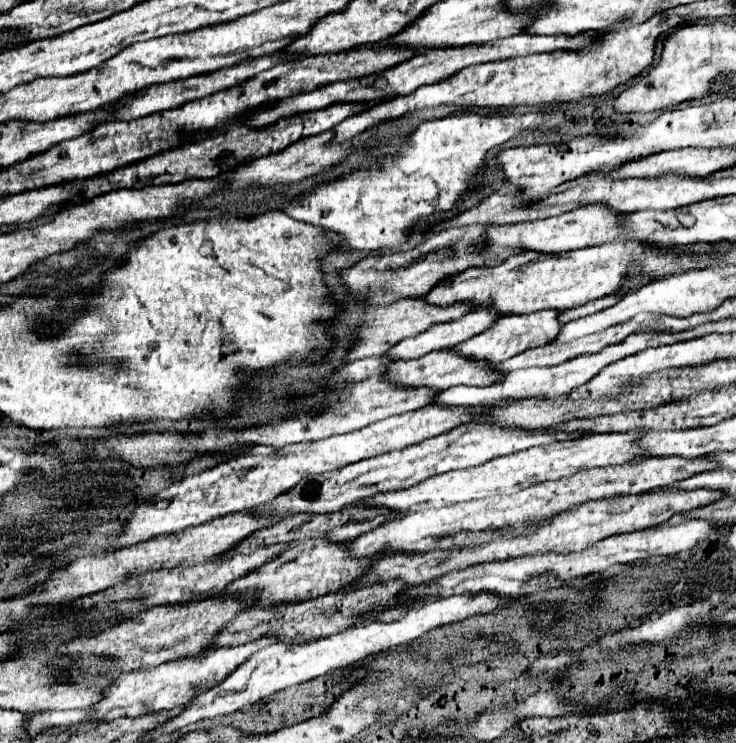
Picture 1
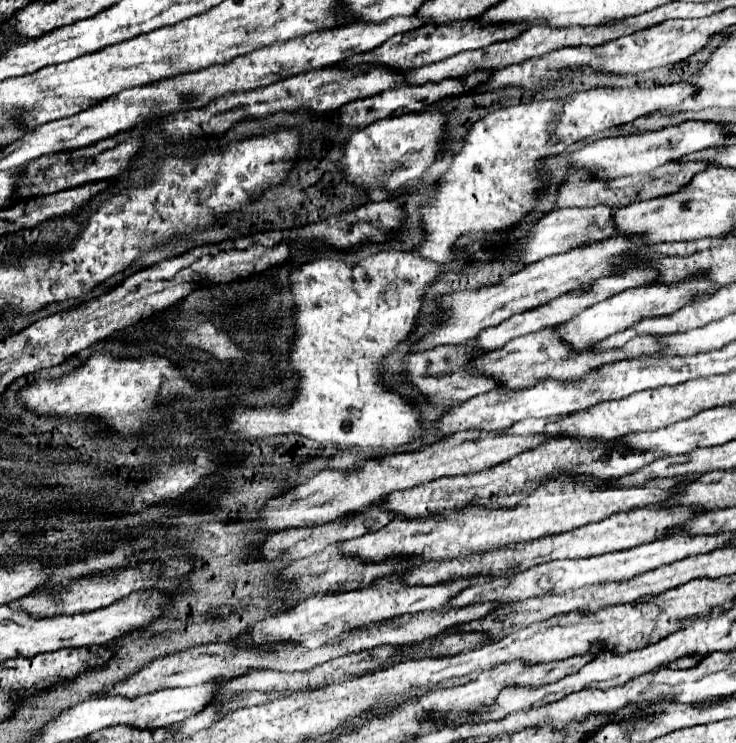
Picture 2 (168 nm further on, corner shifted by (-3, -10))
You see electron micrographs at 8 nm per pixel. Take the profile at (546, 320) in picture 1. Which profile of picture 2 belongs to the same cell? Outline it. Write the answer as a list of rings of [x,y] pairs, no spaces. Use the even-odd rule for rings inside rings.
[[[708,280],[678,282],[674,286],[646,286],[646,288],[642,286],[642,288],[632,288],[632,290],[620,292],[618,296],[612,296],[610,300],[598,302],[596,306],[588,308],[586,312],[574,316],[574,320],[568,320],[566,324],[558,324],[558,328],[554,328],[554,330],[558,332],[558,336],[570,348],[586,348],[586,346],[592,346],[592,344],[604,340],[610,334],[616,334],[620,330],[626,330],[628,326],[634,326],[642,318],[672,314],[678,308],[690,304],[692,298],[704,296],[704,294],[712,294],[712,292],[716,292],[716,286],[712,282],[708,282]]]

